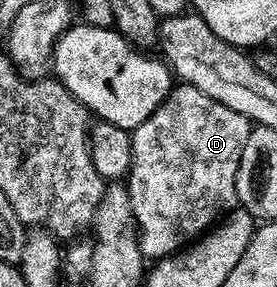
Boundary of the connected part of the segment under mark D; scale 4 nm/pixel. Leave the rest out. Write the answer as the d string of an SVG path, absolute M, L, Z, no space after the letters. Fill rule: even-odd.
M182 83L176 84L161 107L135 128L131 133L131 172L125 178L125 188L144 258L160 259L180 252L236 208L237 167L241 163L241 151L245 151L245 139L249 139L252 128L251 120L245 115L237 115L237 111L225 107L225 103L217 103L217 99L201 95L197 87Z

